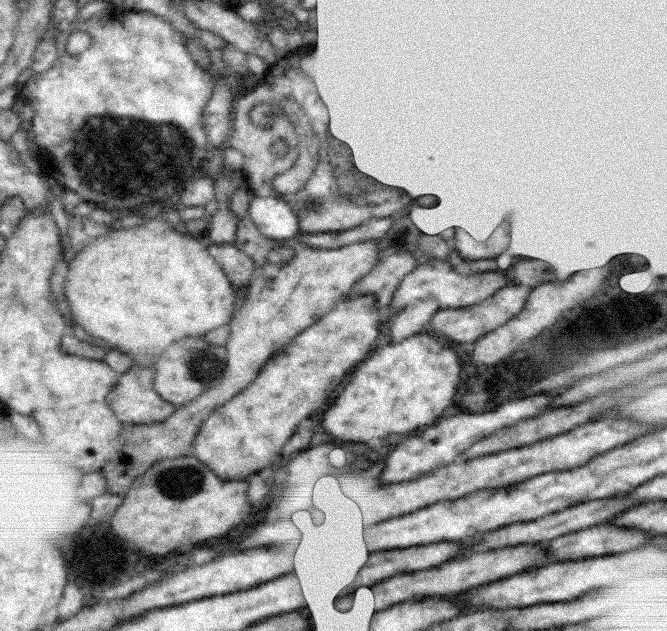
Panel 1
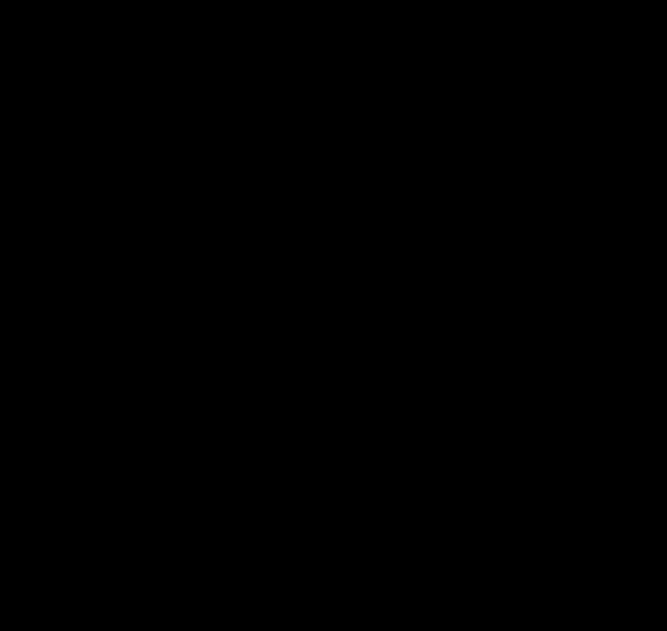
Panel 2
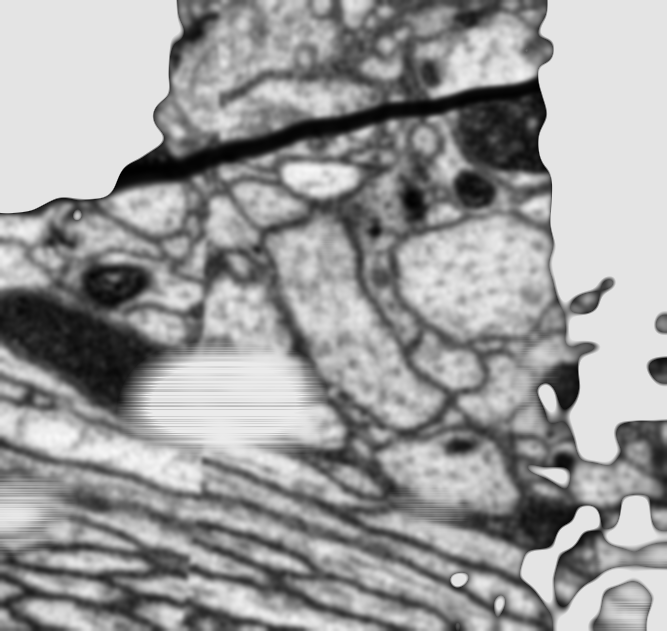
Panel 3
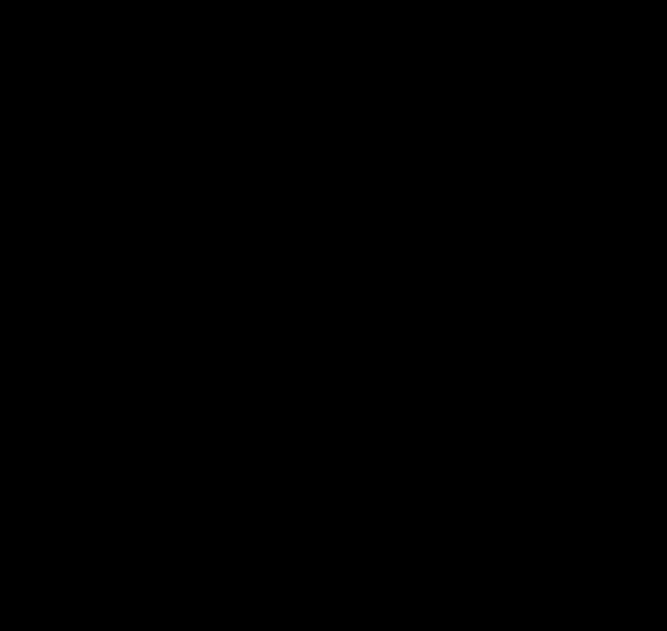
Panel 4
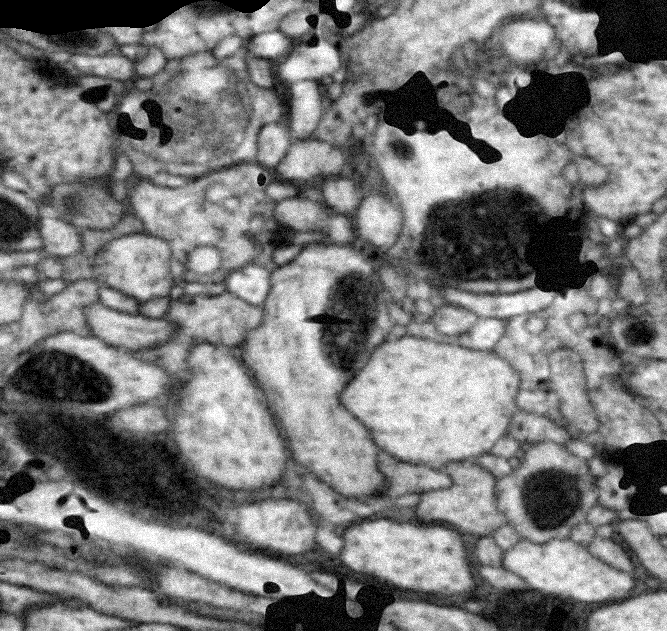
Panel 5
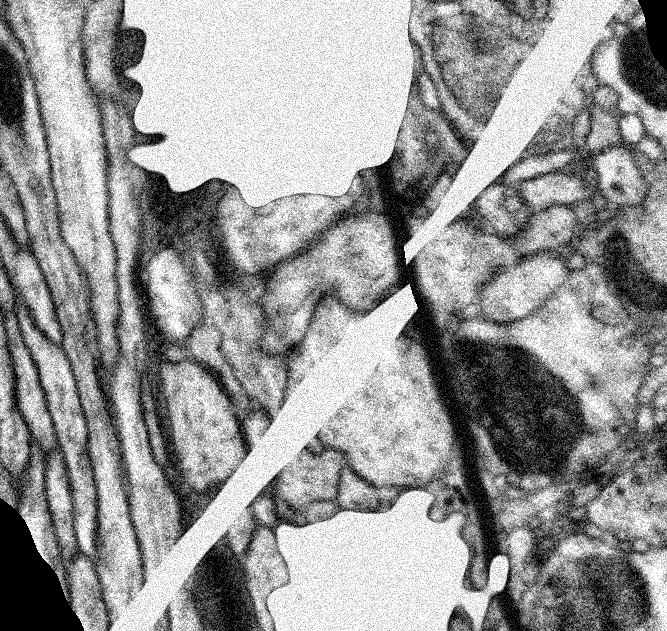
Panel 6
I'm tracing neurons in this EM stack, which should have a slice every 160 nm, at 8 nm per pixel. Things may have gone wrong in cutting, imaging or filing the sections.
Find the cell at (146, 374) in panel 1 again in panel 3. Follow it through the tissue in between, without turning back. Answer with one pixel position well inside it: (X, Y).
(507, 387)

